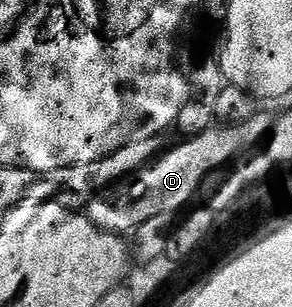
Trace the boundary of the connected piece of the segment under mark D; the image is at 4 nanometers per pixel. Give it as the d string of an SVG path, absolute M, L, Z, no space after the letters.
M258 113L251 121L243 121L237 127L212 125L205 132L188 136L178 147L157 156L148 167L121 179L108 191L92 196L87 203L87 214L96 227L114 233L132 233L143 221L151 217L173 215L180 207L188 208L193 198L198 198L205 180L220 172L240 151L253 147L272 131L275 119L271 114Z

